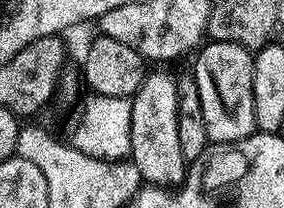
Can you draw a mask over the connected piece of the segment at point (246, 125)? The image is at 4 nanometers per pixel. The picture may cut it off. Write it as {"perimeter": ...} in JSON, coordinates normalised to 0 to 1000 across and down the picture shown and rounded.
{"perimeter":[[[739,188],[694,240],[683,284],[676,409],[697,428],[736,673],[842,678],[880,654],[901,620],[887,438],[894,255],[813,197]]]}

